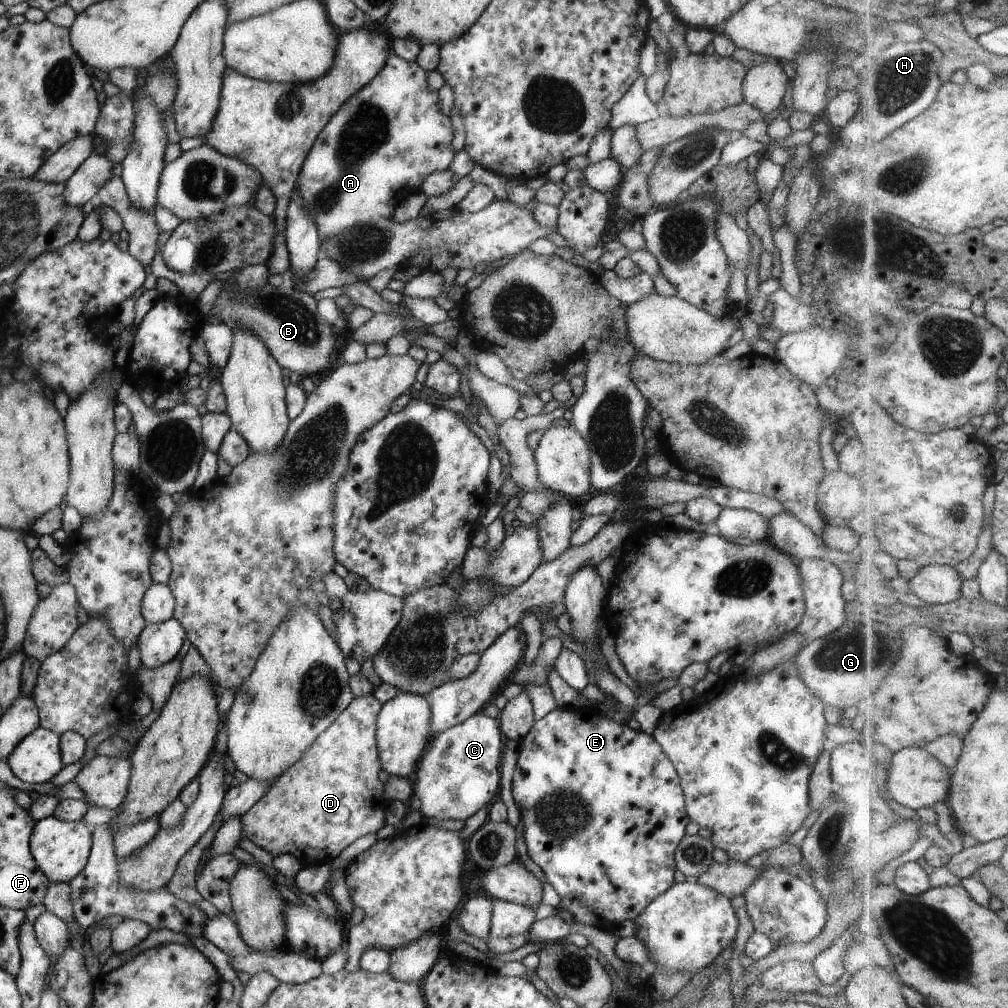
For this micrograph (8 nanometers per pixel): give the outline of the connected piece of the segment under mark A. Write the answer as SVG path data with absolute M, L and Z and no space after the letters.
M389 52L383 68L329 118L315 137L303 164L295 188L303 210L313 218L319 242L357 224L371 224L375 218L391 218L393 209L410 194L419 192L419 184L433 171L444 171L453 160L450 119L437 106L437 91L427 86L425 72L414 61L405 61Z

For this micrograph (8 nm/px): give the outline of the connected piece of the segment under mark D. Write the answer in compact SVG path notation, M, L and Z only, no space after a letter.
M371 693L353 697L335 720L312 740L299 760L273 780L251 808L239 817L242 836L273 857L291 854L304 867L327 863L360 836L369 832L373 834L383 827L383 814L389 800L383 797L384 784L377 777L381 765L374 735L376 716L381 705Z

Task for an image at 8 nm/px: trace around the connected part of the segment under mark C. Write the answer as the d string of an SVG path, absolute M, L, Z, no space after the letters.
M479 711L468 716L463 722L431 736L420 756L411 781L412 795L420 802L418 811L423 817L440 820L463 820L481 808L487 808L497 797L500 788L500 760L502 756L503 734L499 730L497 718L489 718Z

